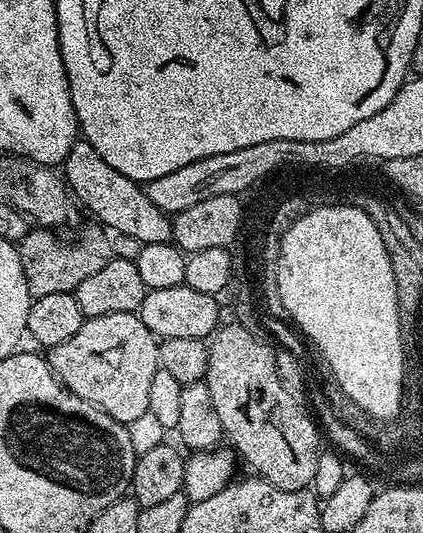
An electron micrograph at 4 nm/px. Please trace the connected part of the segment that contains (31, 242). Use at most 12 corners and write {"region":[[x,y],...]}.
{"region":[[32,228],[18,247],[33,298],[71,294],[113,253],[103,229],[77,242]]}

